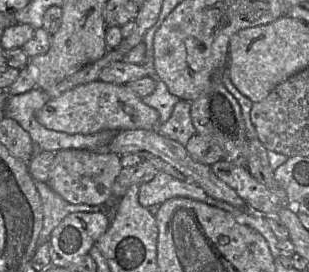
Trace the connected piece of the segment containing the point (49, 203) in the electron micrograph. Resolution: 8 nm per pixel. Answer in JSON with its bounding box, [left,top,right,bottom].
[36,182,103,244]

